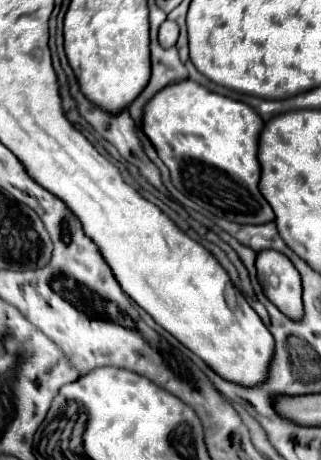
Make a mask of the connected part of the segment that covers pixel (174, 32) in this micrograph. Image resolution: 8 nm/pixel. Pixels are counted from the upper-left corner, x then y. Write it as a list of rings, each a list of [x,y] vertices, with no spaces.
[[[165,21],[159,29],[159,43],[163,47],[173,47],[177,43],[177,37],[179,37],[179,27],[175,21]]]

